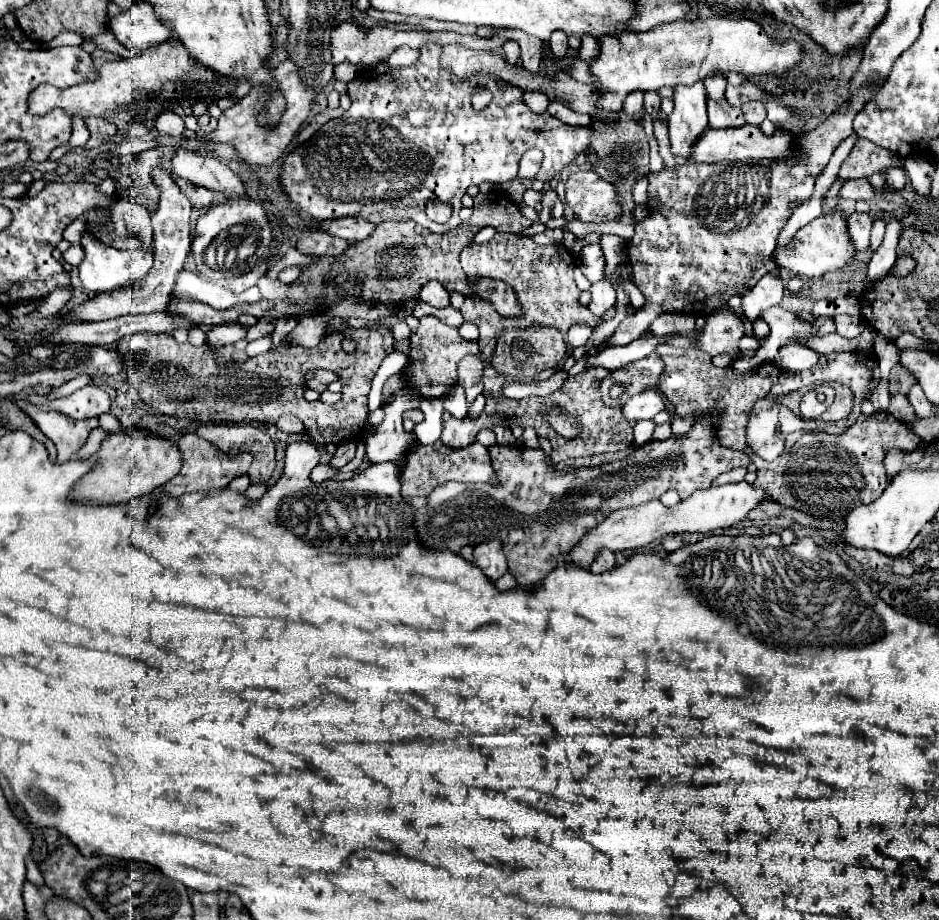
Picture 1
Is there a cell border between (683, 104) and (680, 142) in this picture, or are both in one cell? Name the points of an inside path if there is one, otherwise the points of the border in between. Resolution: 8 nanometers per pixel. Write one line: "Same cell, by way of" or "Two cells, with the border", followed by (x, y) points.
Same cell, by way of (676, 121)

